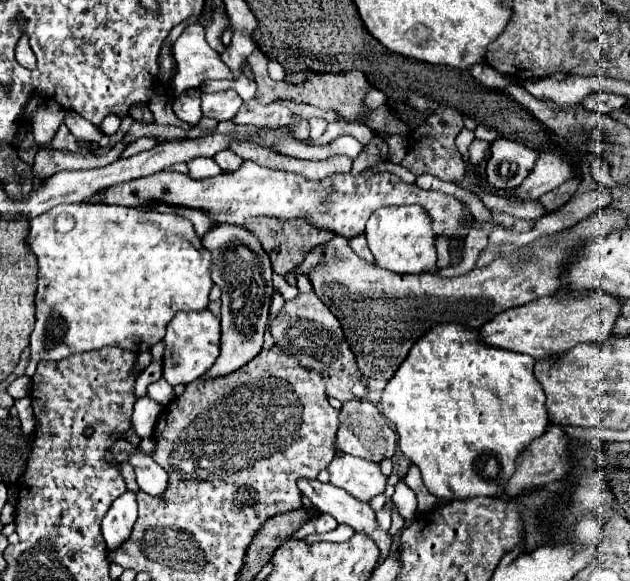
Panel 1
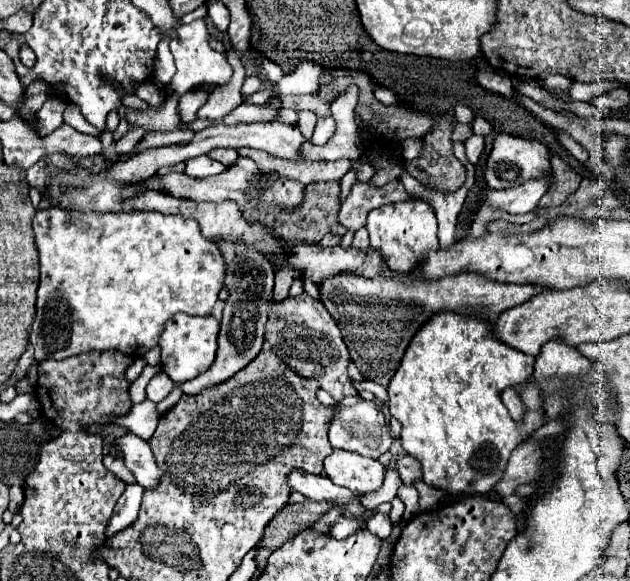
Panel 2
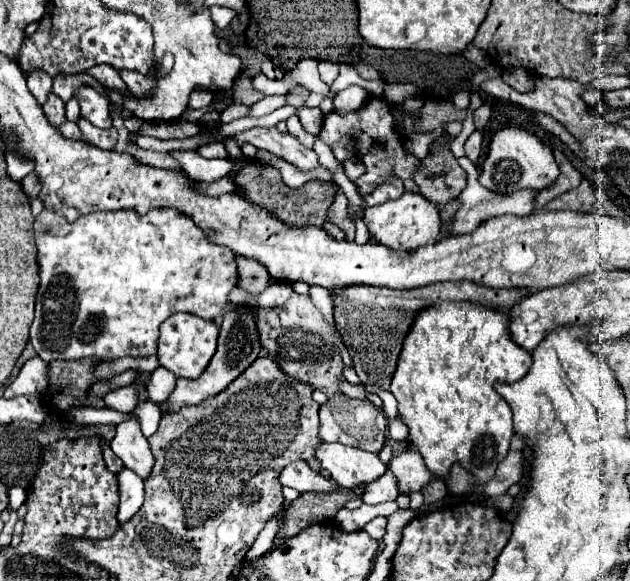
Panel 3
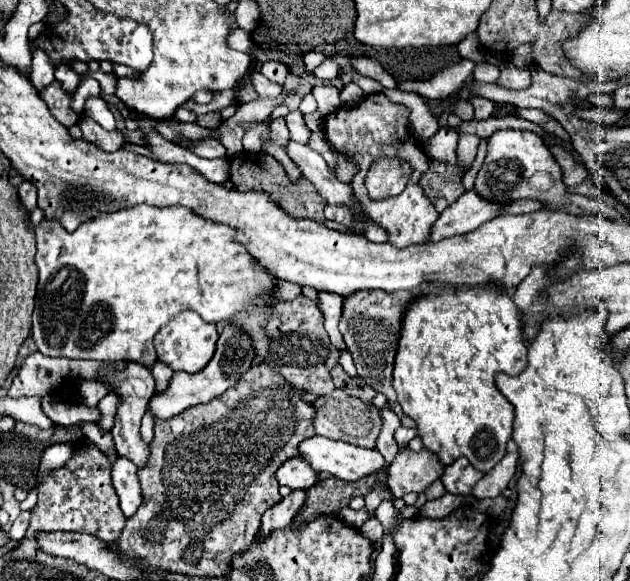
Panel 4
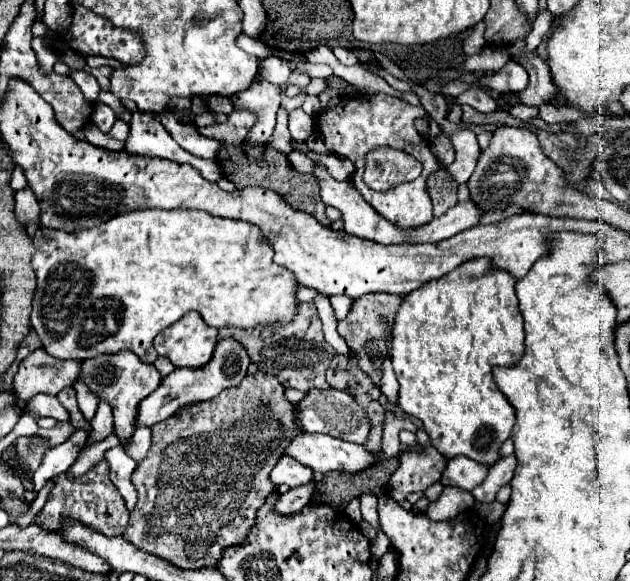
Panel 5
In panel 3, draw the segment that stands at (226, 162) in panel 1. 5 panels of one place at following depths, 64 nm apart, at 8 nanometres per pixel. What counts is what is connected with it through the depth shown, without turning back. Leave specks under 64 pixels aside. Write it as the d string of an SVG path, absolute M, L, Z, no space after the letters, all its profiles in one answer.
M212 142L212 144L200 146L198 154L202 154L204 158L228 158L228 150L222 142Z

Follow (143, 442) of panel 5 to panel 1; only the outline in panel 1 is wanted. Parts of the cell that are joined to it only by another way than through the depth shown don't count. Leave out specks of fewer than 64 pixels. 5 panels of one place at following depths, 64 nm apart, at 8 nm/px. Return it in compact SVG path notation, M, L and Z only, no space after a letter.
M142 396L136 400L136 408L134 408L134 416L132 416L132 428L136 430L136 434L140 438L150 436L154 432L156 420L162 412L162 406L158 402L154 402L148 396Z

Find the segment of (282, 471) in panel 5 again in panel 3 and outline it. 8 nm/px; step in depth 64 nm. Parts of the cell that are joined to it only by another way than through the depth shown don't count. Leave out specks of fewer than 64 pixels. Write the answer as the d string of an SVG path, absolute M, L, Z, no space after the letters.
M302 460L286 466L282 476L280 476L280 482L282 482L282 486L294 488L300 493L320 492L320 494L330 494L330 492L338 490L338 486L330 478L324 478L320 472L310 470L308 464L302 462Z

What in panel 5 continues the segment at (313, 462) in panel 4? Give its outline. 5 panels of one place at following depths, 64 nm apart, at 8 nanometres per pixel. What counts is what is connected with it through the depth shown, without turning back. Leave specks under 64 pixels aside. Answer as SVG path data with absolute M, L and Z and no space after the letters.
M308 432L298 434L290 442L286 454L298 460L300 464L312 468L314 472L322 472L322 474L330 470L356 474L376 464L378 460L376 454L368 452L360 444L344 442L324 434L308 434Z

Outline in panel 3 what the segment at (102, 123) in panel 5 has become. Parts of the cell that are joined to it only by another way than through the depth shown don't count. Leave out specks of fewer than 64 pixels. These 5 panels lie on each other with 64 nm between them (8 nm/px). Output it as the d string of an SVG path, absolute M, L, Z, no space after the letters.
M82 85L74 90L74 98L78 98L78 104L82 108L82 118L92 122L98 128L112 128L112 120L108 116L110 98L96 92L92 86Z

